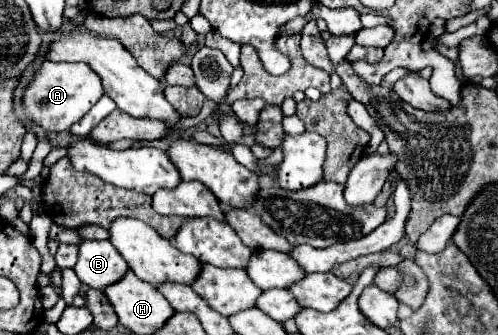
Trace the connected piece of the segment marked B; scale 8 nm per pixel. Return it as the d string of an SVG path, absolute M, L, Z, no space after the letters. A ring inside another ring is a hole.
M108 239L102 241L80 241L78 243L78 263L74 267L78 279L94 289L104 289L116 279L128 271L128 263L124 257L108 243Z

